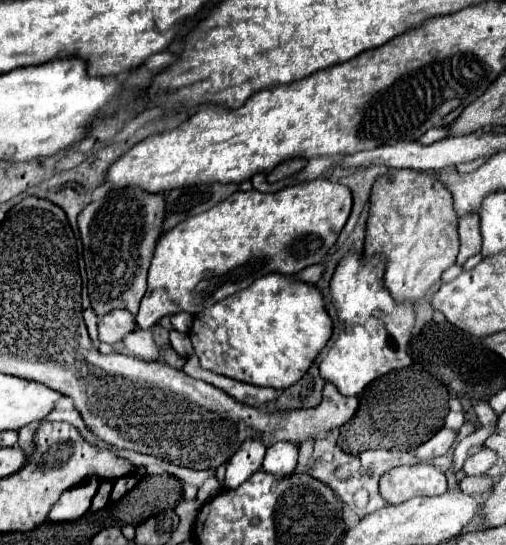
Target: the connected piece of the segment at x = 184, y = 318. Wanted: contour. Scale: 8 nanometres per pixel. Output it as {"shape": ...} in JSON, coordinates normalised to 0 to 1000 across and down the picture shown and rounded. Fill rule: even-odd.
{"shape":[[[348,574],[340,582],[340,600],[352,607],[372,607],[379,596],[379,578],[375,574]],[[372,596],[372,600],[368,600]]]}

